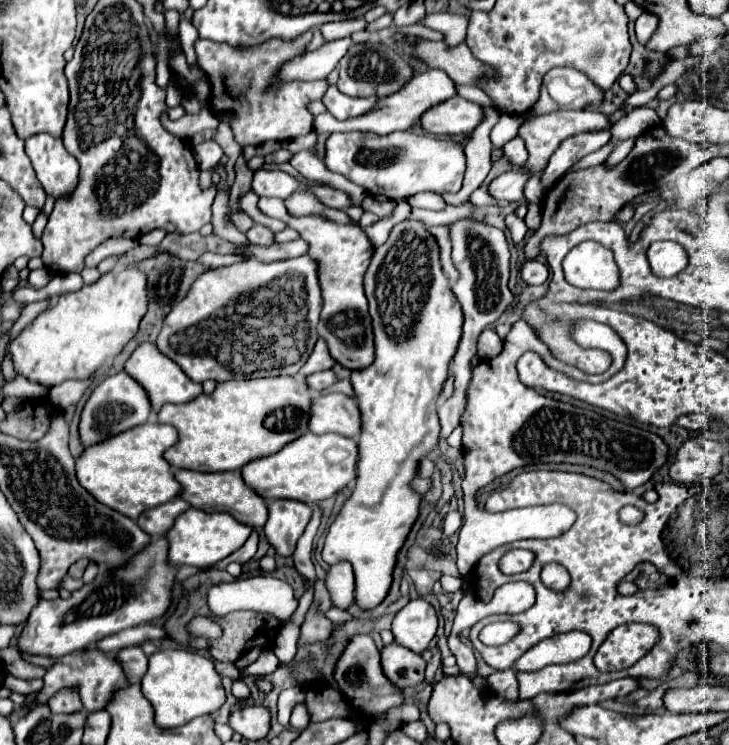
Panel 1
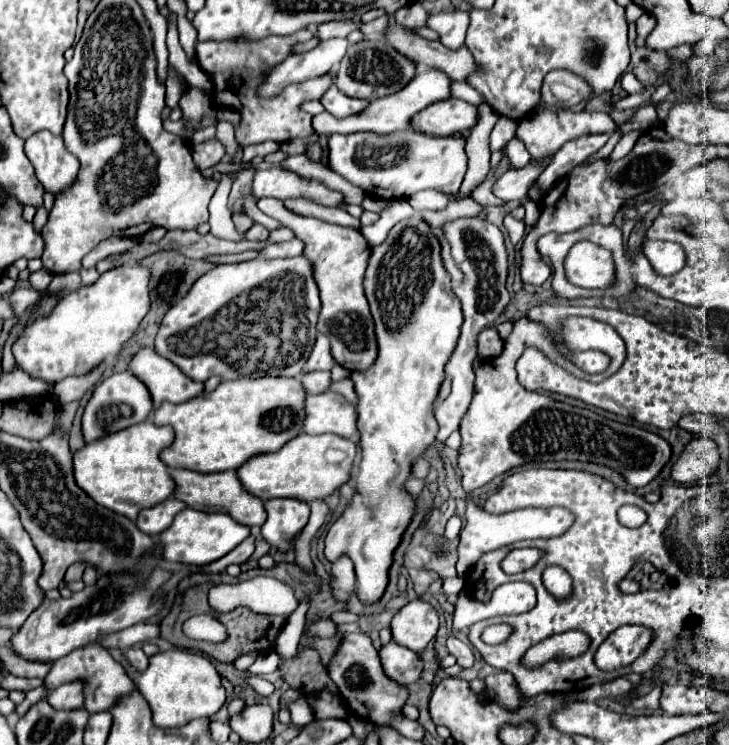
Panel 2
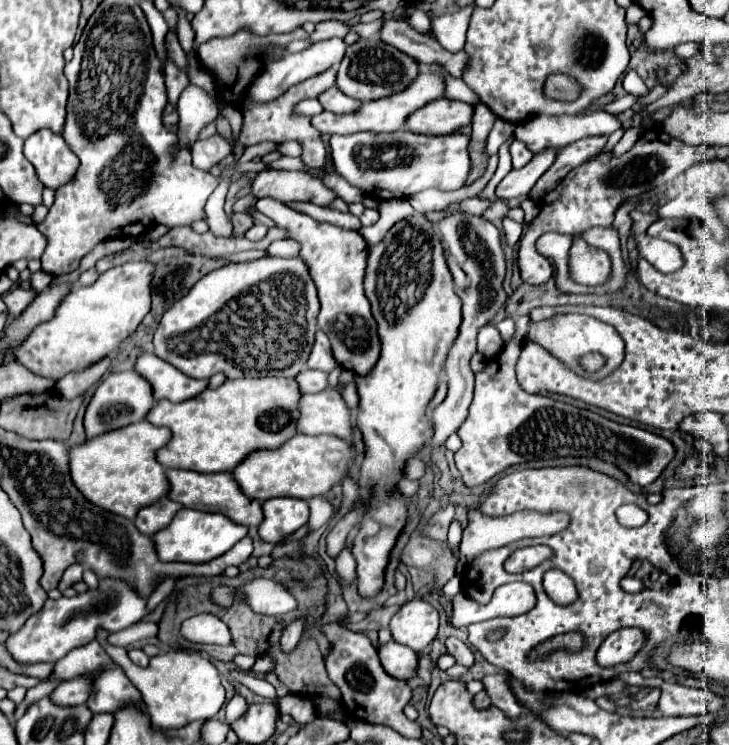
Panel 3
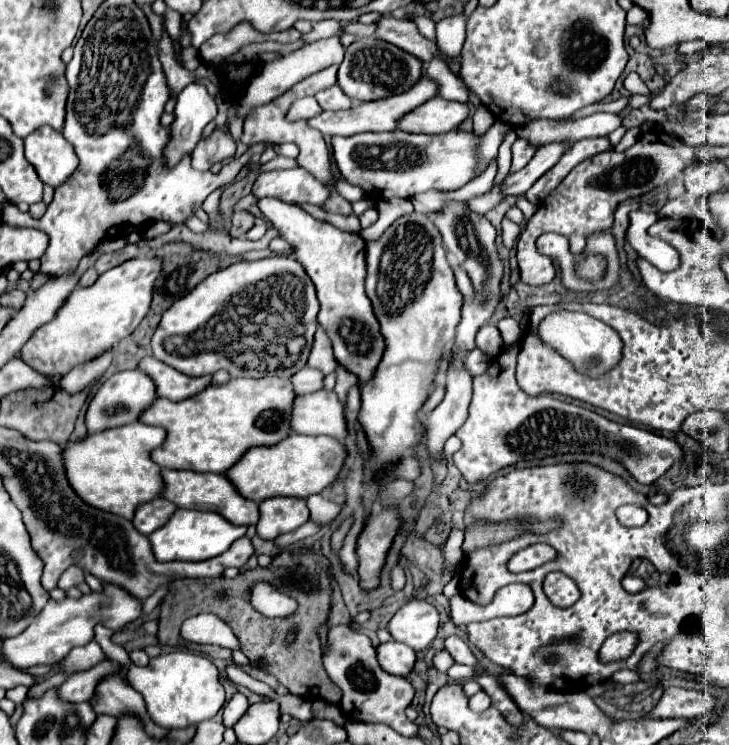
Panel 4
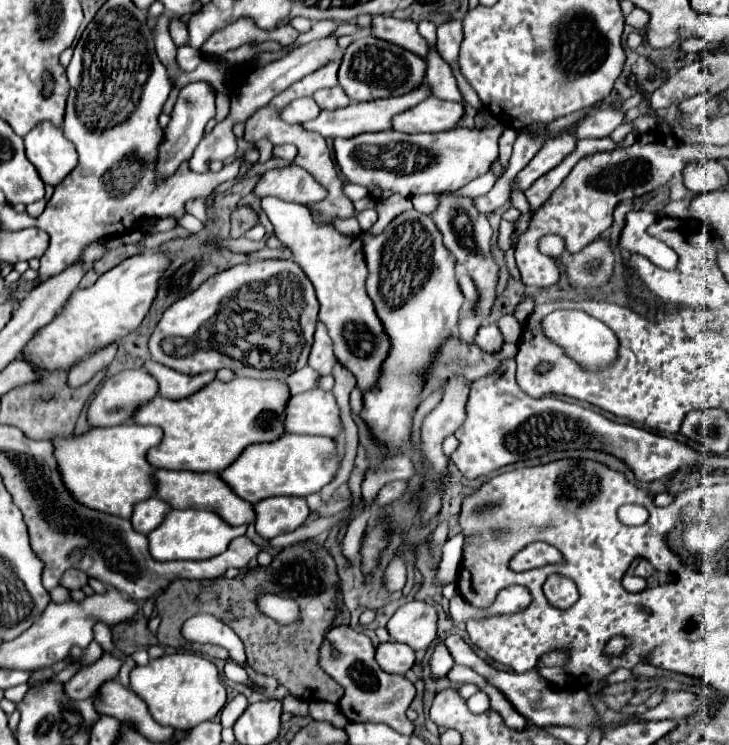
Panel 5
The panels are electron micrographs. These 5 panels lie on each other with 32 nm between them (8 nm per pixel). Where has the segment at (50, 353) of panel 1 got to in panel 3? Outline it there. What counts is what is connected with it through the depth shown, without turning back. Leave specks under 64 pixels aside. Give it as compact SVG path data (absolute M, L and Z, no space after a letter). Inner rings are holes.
M148 260L126 262L122 266L116 266L104 274L100 274L100 278L92 286L72 288L72 292L58 306L54 318L36 326L32 330L32 334L24 340L24 344L14 352L16 358L26 368L30 368L34 374L44 376L44 378L52 378L52 380L60 380L68 372L82 370L82 368L98 362L100 358L112 354L118 348L118 344L122 340L126 340L138 328L142 318L148 314L148 310L150 310L150 284L152 284L154 270L156 270L156 266Z

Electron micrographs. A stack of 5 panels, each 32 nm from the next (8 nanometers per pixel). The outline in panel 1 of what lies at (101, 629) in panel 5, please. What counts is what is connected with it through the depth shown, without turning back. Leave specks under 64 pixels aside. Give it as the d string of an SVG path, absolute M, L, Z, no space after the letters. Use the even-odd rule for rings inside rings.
M168 648L154 652L148 658L148 672L140 680L140 688L148 702L152 702L154 720L160 728L184 726L192 718L216 712L226 700L220 676L214 670L212 660L186 648Z

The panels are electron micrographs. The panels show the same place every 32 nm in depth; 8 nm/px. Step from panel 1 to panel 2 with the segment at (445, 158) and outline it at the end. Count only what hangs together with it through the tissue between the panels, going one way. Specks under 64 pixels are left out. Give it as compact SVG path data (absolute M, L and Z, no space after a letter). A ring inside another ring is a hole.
M414 130L392 132L392 134L374 134L374 132L356 132L356 134L332 134L330 136L330 156L328 164L334 172L344 176L354 186L368 192L372 198L382 200L402 200L410 198L420 190L440 190L440 192L458 192L460 184L468 170L466 156L466 138L464 136L426 136Z

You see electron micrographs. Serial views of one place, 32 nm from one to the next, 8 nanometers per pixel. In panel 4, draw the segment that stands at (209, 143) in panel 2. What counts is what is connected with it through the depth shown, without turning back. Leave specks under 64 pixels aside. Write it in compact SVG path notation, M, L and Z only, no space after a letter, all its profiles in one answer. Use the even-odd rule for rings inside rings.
M228 124L216 128L208 138L202 138L198 146L192 152L192 168L198 170L210 170L210 166L218 160L234 158L236 152L236 140L232 138Z

